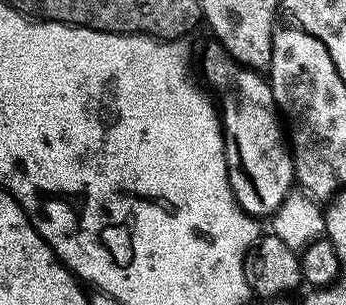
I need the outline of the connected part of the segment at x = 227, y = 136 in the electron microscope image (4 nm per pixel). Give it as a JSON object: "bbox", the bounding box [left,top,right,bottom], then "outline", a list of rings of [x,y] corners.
{"bbox":[203,43,296,219],"outline":[[[211,43],[203,53],[203,77],[207,80],[206,88],[217,98],[217,108],[223,122],[227,174],[233,195],[249,216],[270,219],[279,210],[283,200],[293,192],[296,184],[295,159],[280,111],[275,105],[271,82],[262,72],[237,64],[218,43]]]}

